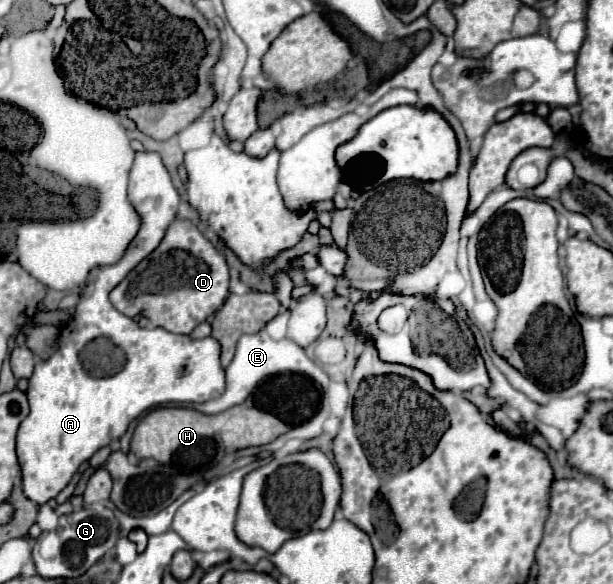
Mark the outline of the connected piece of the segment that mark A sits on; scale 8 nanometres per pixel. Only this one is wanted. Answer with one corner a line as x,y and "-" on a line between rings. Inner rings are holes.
148,151
136,153
134,165
130,169
128,199
134,205
136,213
140,215
140,229
134,241
128,245
124,257
118,263
96,267
90,271
80,291
80,301
76,305
74,317
60,329
58,349
54,349
54,353
46,361
38,359
34,373
28,379
26,395
30,401
30,413
20,423
16,449
22,467
24,493
36,505
42,505
48,499
56,497
70,483
72,475
78,471
78,467
84,461
88,461
98,449
120,439
126,433
128,425
134,419
138,419
144,411
158,407
160,403
204,403
214,397
220,397
226,389
226,373
220,363
222,347
214,337
192,339
190,335
176,335
162,327
146,329
140,327
132,317
126,317
124,313
114,309
114,305
110,303
108,299
110,291
116,285
120,285
126,279
126,275
160,245
180,205
180,195
172,185
170,173
166,171
158,153
148,153

